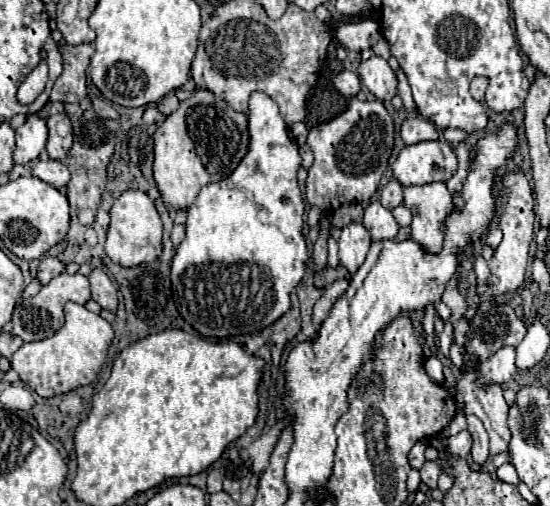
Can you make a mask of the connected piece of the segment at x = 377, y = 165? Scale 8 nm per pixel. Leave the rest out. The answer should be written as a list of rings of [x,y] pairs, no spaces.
[[[350,100],[346,112],[334,120],[310,130],[308,146],[314,152],[314,164],[308,168],[306,200],[318,206],[322,214],[332,214],[342,202],[368,202],[386,172],[394,144],[394,124],[386,106],[378,100]]]

